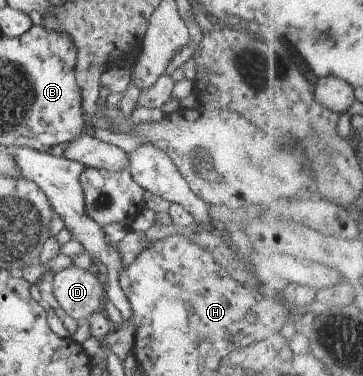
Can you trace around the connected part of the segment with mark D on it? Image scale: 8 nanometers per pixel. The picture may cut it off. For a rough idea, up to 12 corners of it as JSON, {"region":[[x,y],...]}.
{"region":[[94,269],[54,272],[58,308],[77,322],[103,312],[104,289]]}

